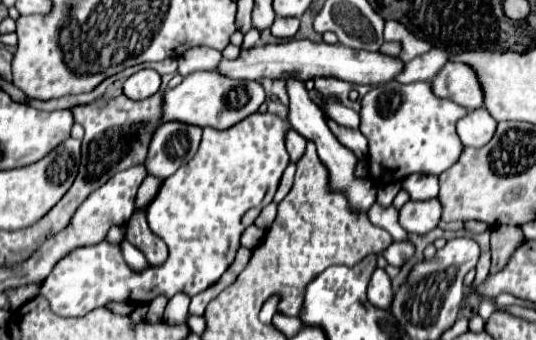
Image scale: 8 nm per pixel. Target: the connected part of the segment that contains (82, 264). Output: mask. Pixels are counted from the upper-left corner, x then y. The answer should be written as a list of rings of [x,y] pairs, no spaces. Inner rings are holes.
[[[268,112],[250,114],[250,118],[244,118],[242,122],[230,126],[230,130],[214,130],[212,126],[206,126],[196,156],[186,166],[182,166],[176,174],[172,174],[162,182],[156,198],[150,202],[148,208],[150,230],[168,244],[170,250],[168,260],[160,266],[144,270],[142,274],[136,274],[126,266],[120,254],[120,246],[102,240],[100,244],[76,248],[70,254],[66,254],[54,266],[50,276],[44,280],[40,288],[40,296],[44,296],[50,302],[52,310],[60,316],[84,316],[90,310],[100,308],[110,300],[148,304],[160,294],[166,294],[168,298],[172,298],[176,292],[186,292],[188,296],[194,296],[202,292],[206,286],[214,284],[234,260],[234,254],[240,246],[240,234],[246,228],[244,216],[248,214],[254,222],[254,218],[260,214],[264,204],[270,204],[274,198],[280,176],[290,162],[288,152],[284,148],[284,134],[288,128],[292,128],[288,120],[280,120],[278,116]]]

